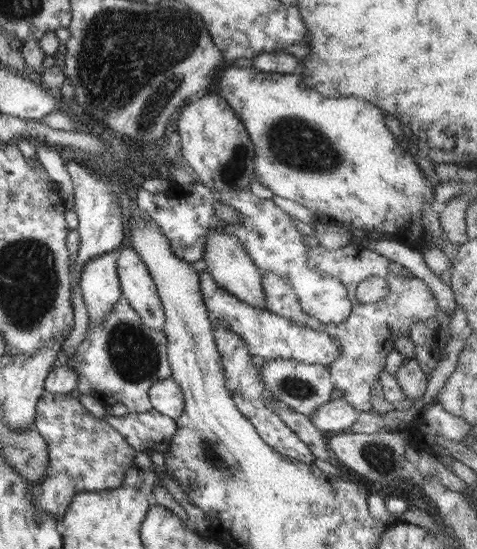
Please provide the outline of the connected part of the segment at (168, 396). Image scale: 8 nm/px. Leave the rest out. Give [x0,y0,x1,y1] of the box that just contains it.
[148,378,184,418]

